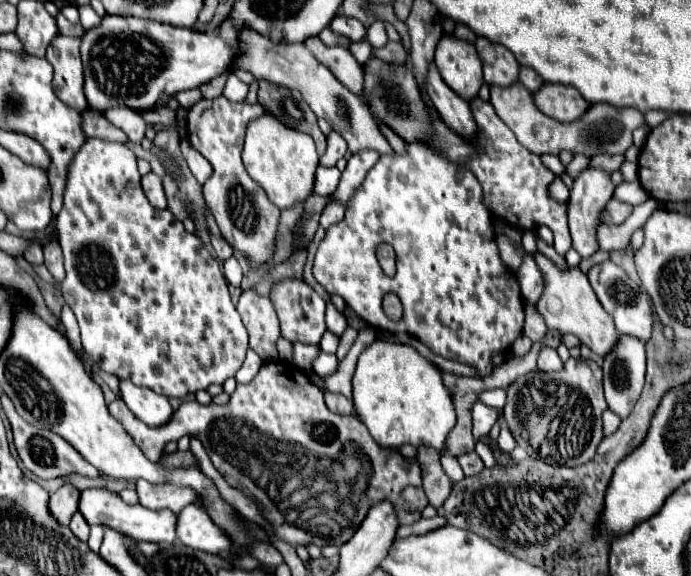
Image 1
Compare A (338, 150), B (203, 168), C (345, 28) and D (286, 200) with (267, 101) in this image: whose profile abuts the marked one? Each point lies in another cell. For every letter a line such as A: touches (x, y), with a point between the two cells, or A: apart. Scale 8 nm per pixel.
A: touches (325, 148)
B: apart
C: apart
D: touches (294, 129)

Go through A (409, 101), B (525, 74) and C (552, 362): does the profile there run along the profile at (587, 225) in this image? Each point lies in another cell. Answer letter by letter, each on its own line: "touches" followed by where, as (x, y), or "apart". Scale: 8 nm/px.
A: touches (568, 227)
B: apart
C: apart

